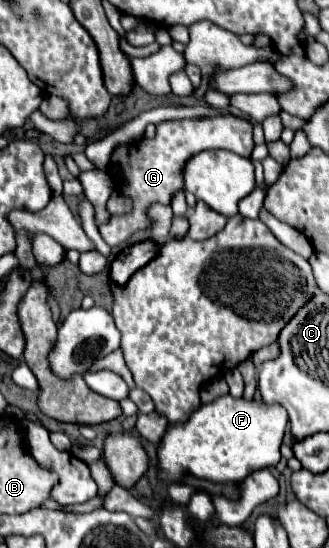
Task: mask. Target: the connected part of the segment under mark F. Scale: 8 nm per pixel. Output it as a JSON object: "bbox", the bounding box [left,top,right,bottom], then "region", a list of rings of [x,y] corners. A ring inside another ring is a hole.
{"bbox":[158,394,288,482],"region":[[[224,394],[210,404],[200,406],[184,424],[172,424],[158,448],[158,464],[160,464],[160,480],[166,482],[180,482],[182,476],[192,472],[196,478],[204,478],[210,482],[242,482],[248,474],[276,466],[280,462],[280,446],[288,426],[288,412],[280,404],[266,404],[246,398],[234,398]]]}

